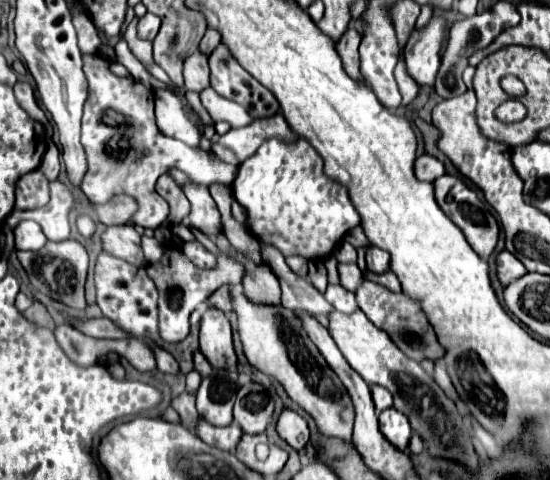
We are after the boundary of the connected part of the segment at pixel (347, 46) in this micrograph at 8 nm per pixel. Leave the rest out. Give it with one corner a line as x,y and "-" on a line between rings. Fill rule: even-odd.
348,29
342,39
336,43
338,55
342,57
344,69
346,73
350,73
350,77
354,77
356,81
364,81
362,73
360,73
360,57
358,57
358,45
360,45
360,35
354,29

